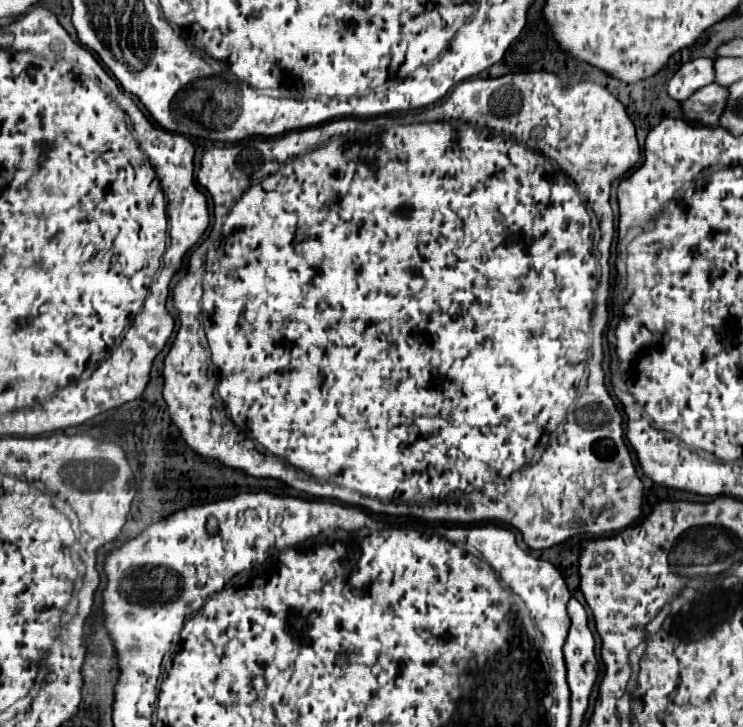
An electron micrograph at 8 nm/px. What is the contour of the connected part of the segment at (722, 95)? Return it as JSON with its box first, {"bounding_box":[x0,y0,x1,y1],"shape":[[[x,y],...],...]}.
{"bounding_box":[680,83,726,125],"shape":[[[710,83],[702,87],[698,93],[692,93],[686,101],[680,103],[682,113],[688,121],[702,123],[702,125],[714,125],[720,119],[720,113],[726,105],[726,87],[720,87],[716,83]]]}

